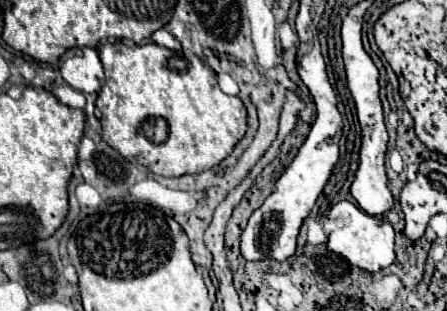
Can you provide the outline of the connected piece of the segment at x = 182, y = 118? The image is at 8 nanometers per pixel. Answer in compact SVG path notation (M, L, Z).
M115 42L101 46L99 56L105 68L105 84L97 96L97 108L101 110L103 124L101 136L129 162L141 164L153 174L169 178L199 174L217 166L243 138L247 130L247 112L243 102L237 96L223 94L215 72L205 68L193 52L183 54L157 44L128 46Z

